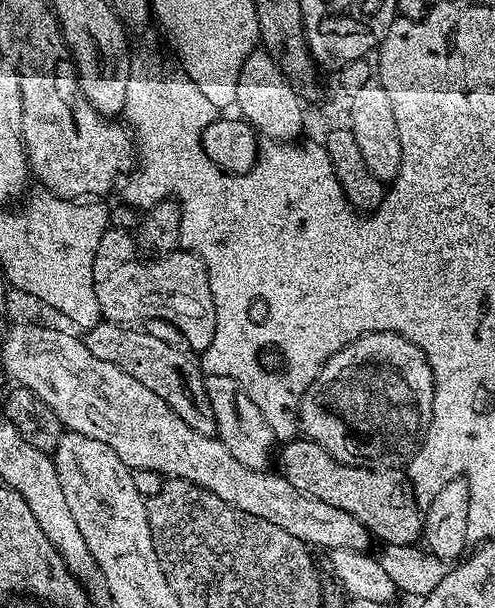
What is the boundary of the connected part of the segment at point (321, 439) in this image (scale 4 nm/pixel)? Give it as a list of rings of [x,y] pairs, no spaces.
[[[366,333],[363,337],[358,337],[354,341],[345,342],[340,351],[334,352],[322,364],[322,370],[318,372],[313,383],[302,394],[302,401],[298,405],[300,433],[303,438],[314,441],[324,451],[328,451],[328,455],[332,455],[332,459],[336,459],[340,465],[348,465],[354,462],[361,463],[368,469],[398,471],[403,467],[409,466],[411,459],[418,454],[418,449],[422,446],[422,440],[426,437],[430,420],[434,414],[432,411],[433,394],[434,380],[432,379],[432,371],[428,367],[428,359],[424,355],[424,351],[420,351],[420,347],[416,347],[414,343],[408,339],[404,339],[399,333]]]

